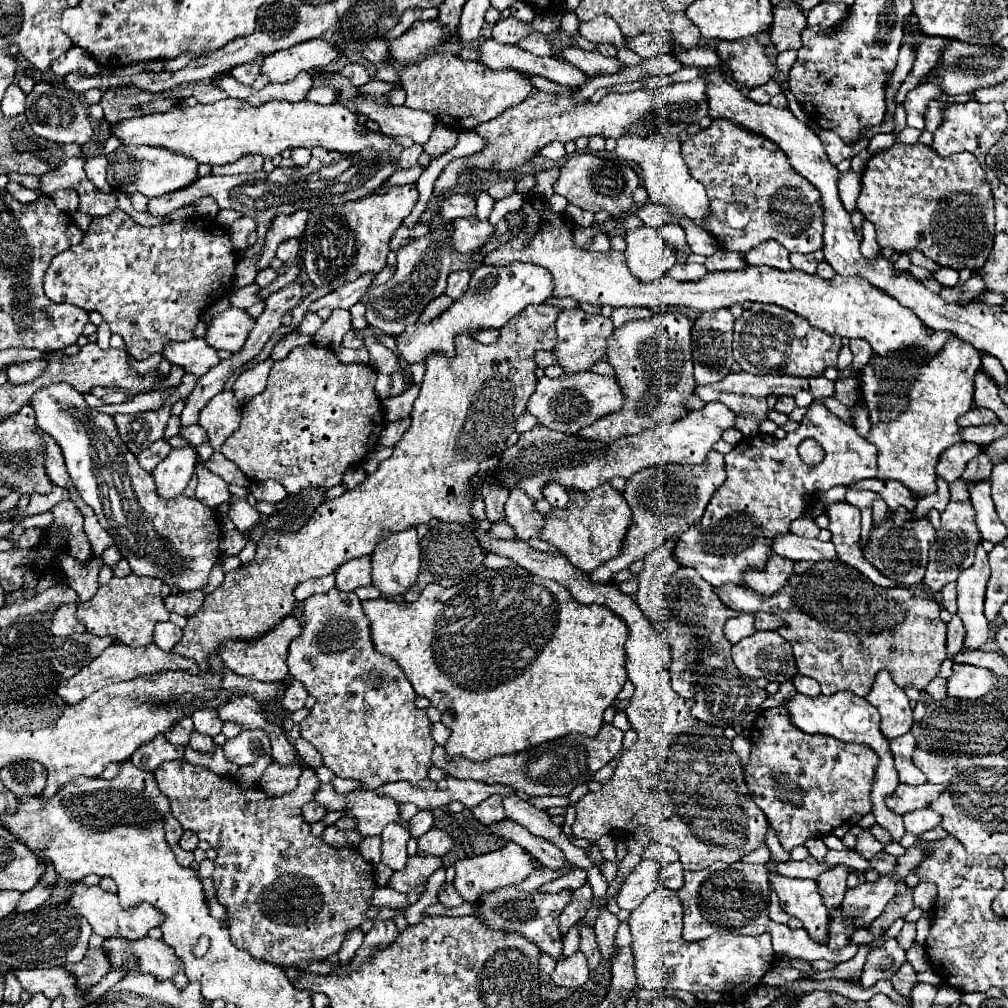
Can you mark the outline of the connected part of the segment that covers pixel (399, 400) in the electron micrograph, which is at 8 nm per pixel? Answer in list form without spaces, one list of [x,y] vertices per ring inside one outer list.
[[[411,385],[403,395],[397,395],[397,397],[389,397],[387,401],[383,401],[383,411],[387,415],[387,419],[391,421],[397,421],[397,419],[403,419],[411,413],[411,405],[413,401],[417,399],[419,395],[419,385]]]

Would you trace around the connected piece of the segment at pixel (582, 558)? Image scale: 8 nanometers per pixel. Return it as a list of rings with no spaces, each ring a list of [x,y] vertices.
[[[603,483],[589,493],[579,489],[569,489],[567,493],[571,499],[569,507],[545,513],[541,539],[559,549],[577,569],[591,573],[595,567],[621,551],[621,541],[631,525],[631,509],[623,495],[611,487],[611,483]]]

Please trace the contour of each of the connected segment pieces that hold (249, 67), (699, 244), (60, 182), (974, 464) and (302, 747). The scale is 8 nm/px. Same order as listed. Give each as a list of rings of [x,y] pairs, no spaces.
[[[259,55],[253,63],[245,63],[245,65],[239,65],[237,69],[231,69],[233,77],[237,77],[237,81],[241,81],[243,85],[251,85],[255,81],[255,77],[259,75],[259,69],[261,69],[265,57],[267,55]]]
[[[683,219],[683,229],[687,233],[687,243],[689,243],[689,249],[693,253],[701,253],[701,255],[709,257],[709,255],[713,255],[721,247],[719,241],[713,235],[705,233],[699,227],[693,227],[693,223],[689,219]]]
[[[75,157],[75,159],[69,159],[59,169],[41,175],[41,179],[39,179],[41,181],[41,191],[45,195],[53,195],[53,191],[57,191],[57,189],[73,189],[79,181],[83,181],[87,177],[83,165],[85,163]]]
[[[981,451],[975,459],[971,459],[971,461],[967,463],[967,469],[965,469],[965,473],[963,473],[963,477],[961,477],[961,479],[963,479],[967,485],[971,485],[973,481],[989,479],[991,467],[993,467],[991,459],[989,459],[989,457],[985,457],[985,453]]]
[[[297,739],[297,741],[295,741],[295,749],[297,749],[297,753],[301,755],[301,759],[307,763],[307,767],[317,769],[317,767],[321,767],[321,765],[323,765],[321,755],[319,755],[319,753],[317,753],[317,749],[313,749],[313,745],[309,745],[307,741]]]

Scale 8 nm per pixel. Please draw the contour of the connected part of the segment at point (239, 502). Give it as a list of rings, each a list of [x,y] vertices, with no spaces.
[[[235,495],[231,497],[227,515],[241,533],[247,533],[247,529],[251,529],[259,523],[259,513],[243,497],[235,497]]]

